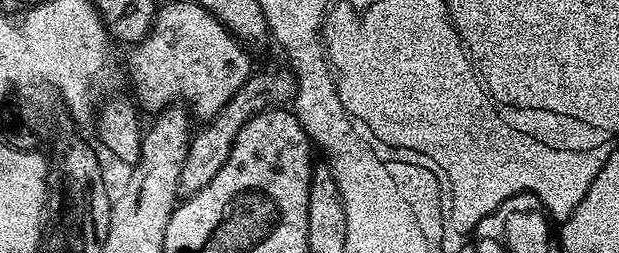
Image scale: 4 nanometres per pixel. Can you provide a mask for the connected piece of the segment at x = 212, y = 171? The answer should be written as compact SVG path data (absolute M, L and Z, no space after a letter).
M289 67L266 68L263 72L255 71L240 86L240 90L230 99L225 106L220 109L215 116L210 117L201 125L202 129L195 131L190 137L188 154L184 158L184 166L180 169L178 179L179 197L195 196L216 174L220 171L220 166L228 162L228 154L232 154L232 146L236 142L236 134L256 114L266 111L267 108L275 106L286 106L293 101L294 91L298 85L297 79Z

